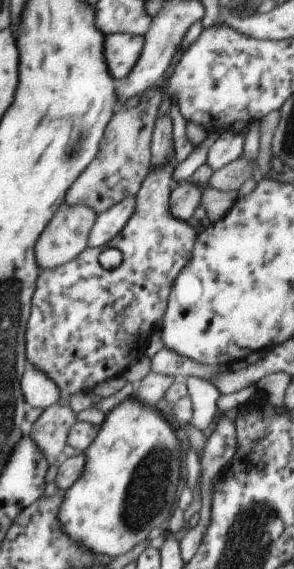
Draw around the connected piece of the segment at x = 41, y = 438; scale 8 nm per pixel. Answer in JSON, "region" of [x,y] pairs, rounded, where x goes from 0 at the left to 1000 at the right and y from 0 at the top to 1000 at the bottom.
{"region":[[[187,708],[153,721],[109,747],[105,772],[163,805],[167,821],[204,817],[241,754],[282,729],[255,726],[238,710]]]}

